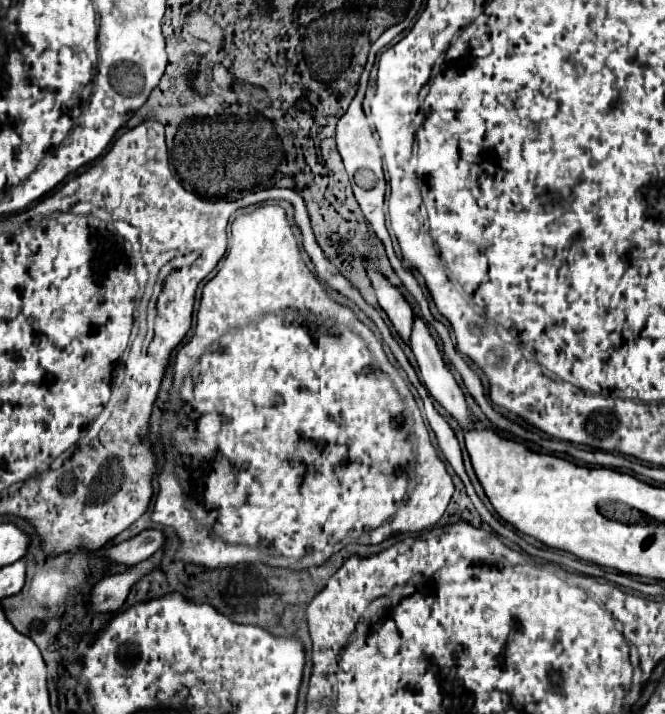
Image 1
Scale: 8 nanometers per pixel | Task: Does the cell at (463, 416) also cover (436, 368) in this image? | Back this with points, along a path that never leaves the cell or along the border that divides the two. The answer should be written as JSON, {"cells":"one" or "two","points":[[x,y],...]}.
{"cells":"one","points":[[454,407]]}

